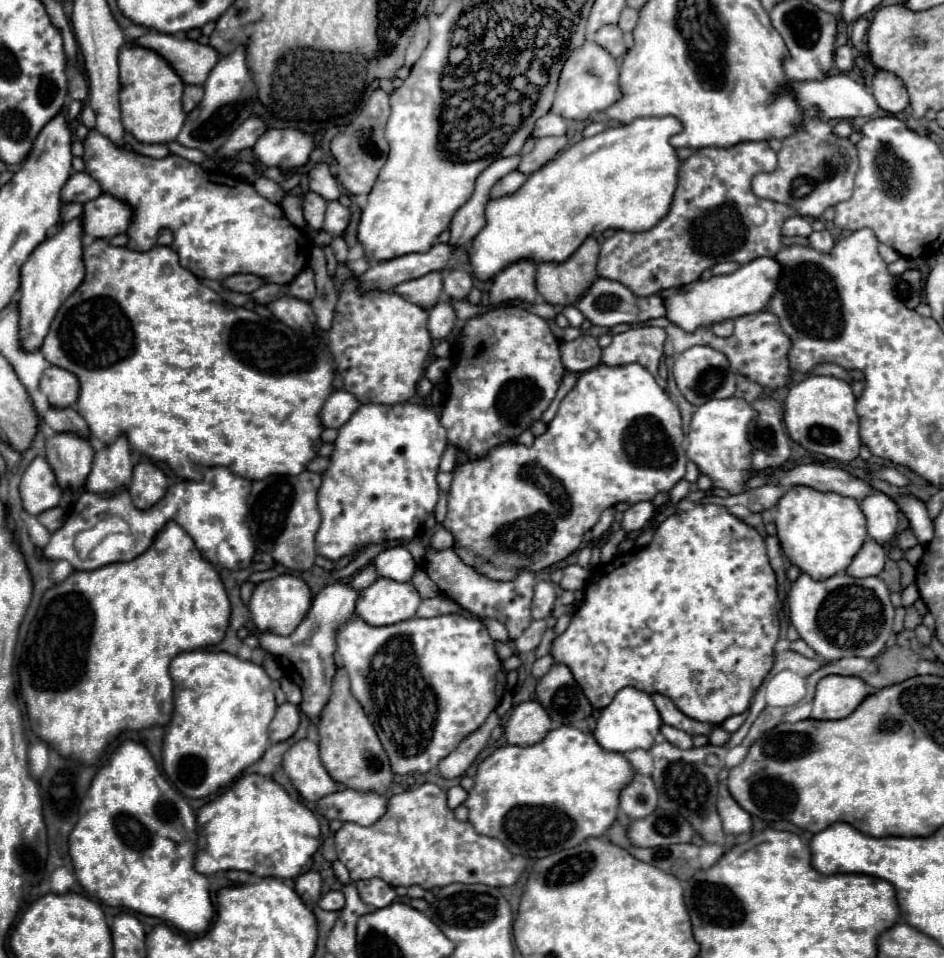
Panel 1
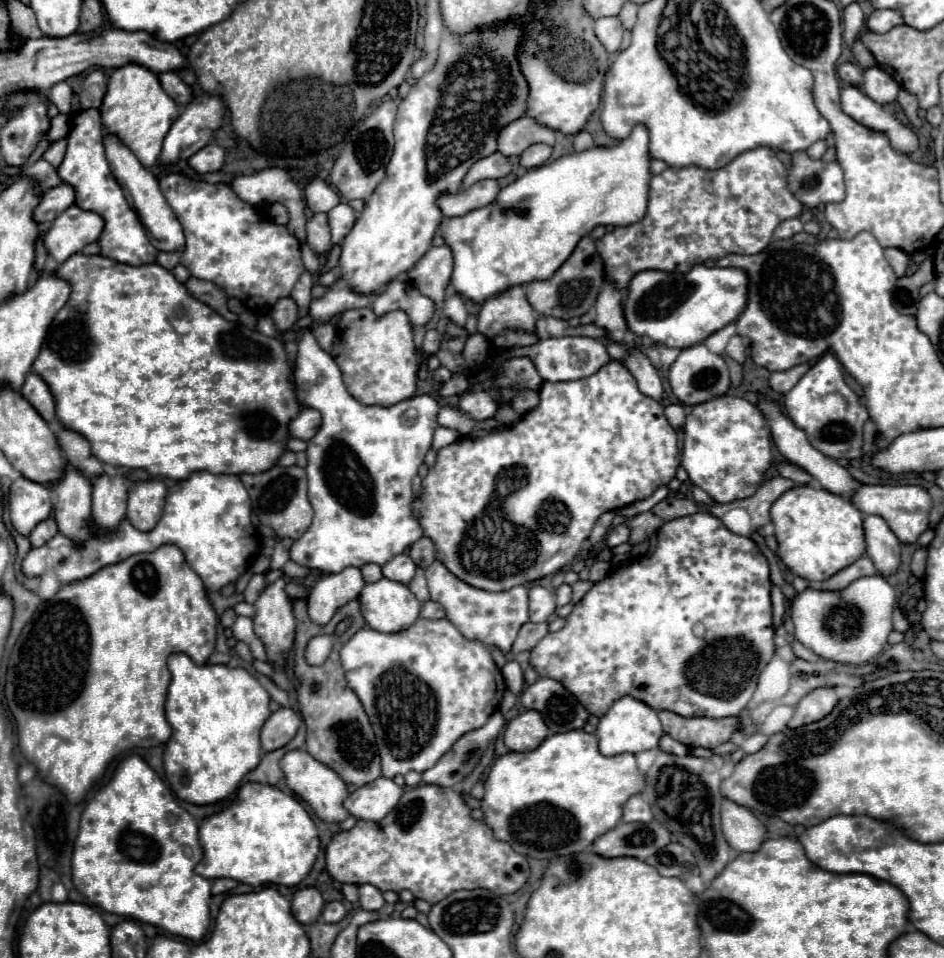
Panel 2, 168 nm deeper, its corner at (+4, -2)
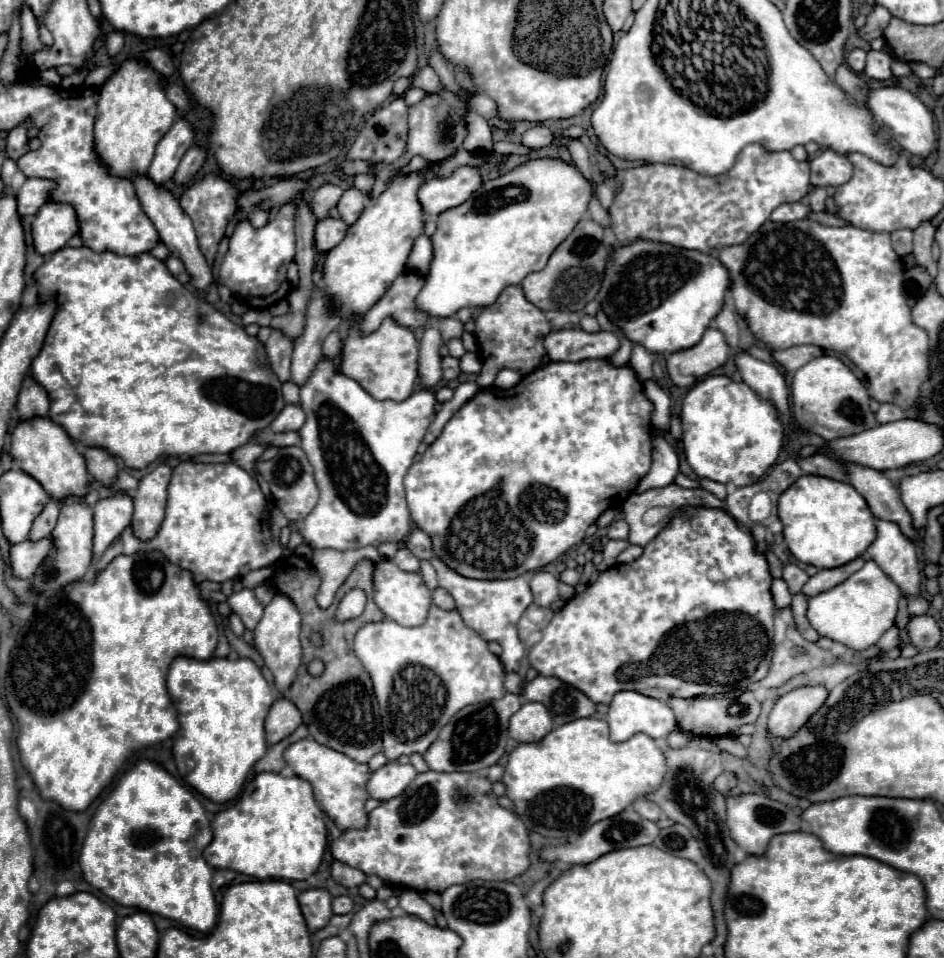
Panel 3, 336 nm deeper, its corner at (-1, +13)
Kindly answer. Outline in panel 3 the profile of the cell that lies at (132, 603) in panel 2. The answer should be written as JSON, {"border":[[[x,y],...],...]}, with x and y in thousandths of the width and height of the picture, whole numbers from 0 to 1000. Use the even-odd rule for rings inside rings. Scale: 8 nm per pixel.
{"border":[[[167,574],[161,576],[150,576],[142,580],[123,580],[108,597],[102,599],[97,608],[93,605],[81,605],[70,612],[66,612],[53,626],[49,628],[47,635],[38,637],[34,647],[25,651],[17,666],[17,674],[13,678],[13,689],[11,689],[11,699],[6,706],[6,731],[8,737],[19,752],[19,781],[23,789],[23,797],[34,810],[38,823],[42,825],[42,831],[49,835],[59,835],[72,846],[89,846],[95,841],[95,837],[112,823],[112,818],[119,814],[119,810],[129,802],[133,791],[138,791],[144,783],[172,775],[180,770],[189,762],[189,752],[186,752],[186,739],[184,733],[180,731],[176,722],[176,704],[180,697],[180,691],[186,685],[201,685],[210,689],[225,687],[227,676],[231,672],[231,653],[225,643],[222,633],[214,626],[210,610],[206,608],[203,597],[197,597],[195,593],[189,593],[186,589],[180,589],[176,580]]]}

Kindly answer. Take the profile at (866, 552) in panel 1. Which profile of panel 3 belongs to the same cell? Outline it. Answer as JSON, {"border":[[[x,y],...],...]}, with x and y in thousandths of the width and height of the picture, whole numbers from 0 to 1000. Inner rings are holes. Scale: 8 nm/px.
{"border":[[[911,580],[911,582],[907,582],[907,585],[903,585],[903,587],[894,589],[894,591],[879,593],[879,595],[869,595],[867,599],[862,599],[862,601],[852,610],[850,618],[852,618],[854,622],[862,622],[862,620],[869,620],[869,618],[873,618],[873,616],[879,616],[879,614],[883,614],[886,610],[890,610],[892,605],[900,603],[909,593],[913,593],[915,587],[917,587],[917,582]]]}

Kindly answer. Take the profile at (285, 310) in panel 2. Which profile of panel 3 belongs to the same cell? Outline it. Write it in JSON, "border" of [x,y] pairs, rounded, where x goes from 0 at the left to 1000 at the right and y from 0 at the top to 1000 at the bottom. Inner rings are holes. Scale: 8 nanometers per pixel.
{"border":[[[288,344],[286,353],[282,355],[282,372],[286,376],[286,382],[290,390],[297,395],[297,399],[307,397],[307,374],[309,374],[309,353],[299,349],[297,344]]]}

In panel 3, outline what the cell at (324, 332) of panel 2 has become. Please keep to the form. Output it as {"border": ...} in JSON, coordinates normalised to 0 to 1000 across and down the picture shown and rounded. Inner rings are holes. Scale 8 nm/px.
{"border":[[[350,347],[350,351],[345,351],[343,361],[341,361],[343,372],[347,372],[347,374],[356,374],[356,372],[360,370],[360,363],[362,363],[362,357],[360,357],[358,347]]]}

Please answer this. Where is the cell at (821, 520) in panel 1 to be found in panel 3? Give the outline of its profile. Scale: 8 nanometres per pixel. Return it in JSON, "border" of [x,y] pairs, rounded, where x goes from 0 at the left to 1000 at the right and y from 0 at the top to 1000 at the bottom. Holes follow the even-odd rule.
{"border":[[[847,497],[824,520],[824,539],[835,574],[845,587],[860,589],[867,595],[886,593],[913,580],[928,559],[926,539],[917,522],[900,505],[873,497]]]}

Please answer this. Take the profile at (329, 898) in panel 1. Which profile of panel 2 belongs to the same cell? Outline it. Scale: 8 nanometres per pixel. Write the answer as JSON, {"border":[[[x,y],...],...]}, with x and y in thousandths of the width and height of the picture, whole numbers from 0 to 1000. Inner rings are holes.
{"border":[[[351,941],[344,945],[344,951],[340,953],[340,959],[344,963],[359,963],[365,957],[365,947],[359,941]]]}

